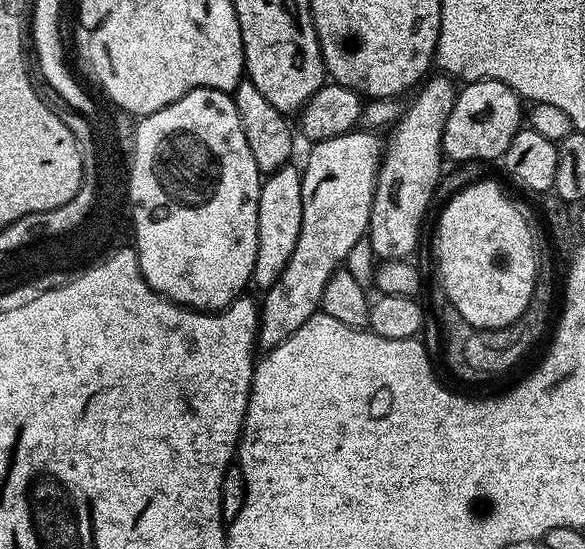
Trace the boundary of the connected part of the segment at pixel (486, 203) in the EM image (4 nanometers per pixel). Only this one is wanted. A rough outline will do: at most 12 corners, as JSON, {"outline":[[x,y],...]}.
{"outline":[[472,183],[436,227],[443,298],[475,327],[522,317],[528,219]]}

